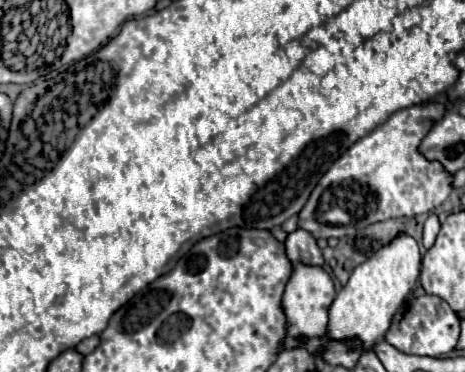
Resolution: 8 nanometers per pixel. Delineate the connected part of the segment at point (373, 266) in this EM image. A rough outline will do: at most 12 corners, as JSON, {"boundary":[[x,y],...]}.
{"boundary":[[395,238],[329,306],[327,340],[383,340],[421,252]]}

